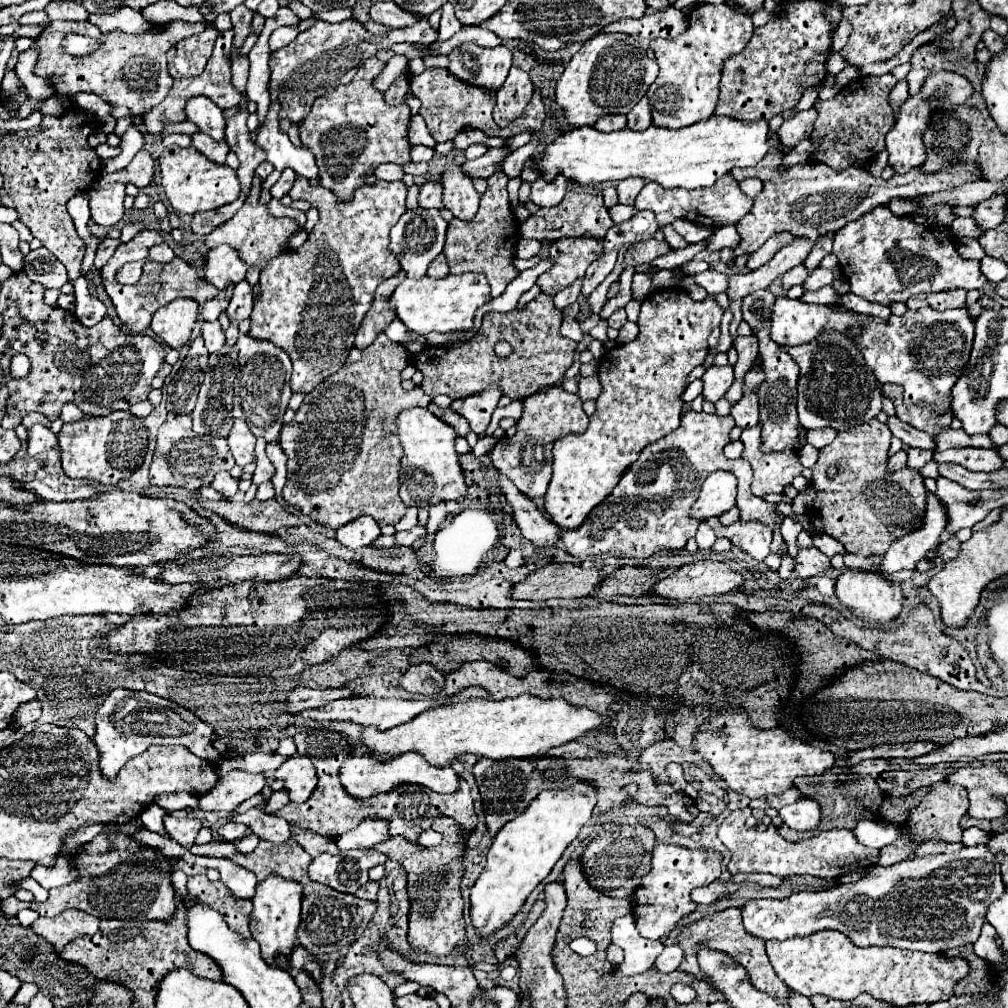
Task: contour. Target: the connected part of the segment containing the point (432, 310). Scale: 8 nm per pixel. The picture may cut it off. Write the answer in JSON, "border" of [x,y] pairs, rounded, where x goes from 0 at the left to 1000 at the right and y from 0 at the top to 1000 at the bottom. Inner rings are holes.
{"border":[[[458,272],[458,274],[442,274],[438,278],[431,276],[403,276],[387,294],[387,306],[393,310],[407,329],[411,331],[427,331],[427,329],[462,329],[468,327],[472,308],[482,302],[486,296],[482,294],[484,282],[478,272]]]}

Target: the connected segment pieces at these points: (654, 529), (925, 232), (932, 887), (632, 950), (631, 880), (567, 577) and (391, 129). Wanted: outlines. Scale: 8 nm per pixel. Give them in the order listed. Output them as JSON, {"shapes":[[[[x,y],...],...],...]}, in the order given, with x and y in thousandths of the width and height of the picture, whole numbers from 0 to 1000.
{"shapes":[[[[683,407],[669,429],[635,448],[633,456],[619,468],[609,488],[585,508],[577,524],[571,528],[558,526],[562,548],[573,556],[587,556],[597,552],[643,554],[657,546],[677,546],[692,524],[692,518],[685,516],[683,508],[692,494],[696,478],[710,466],[722,466],[731,474],[730,502],[734,516],[750,516],[770,526],[774,522],[770,518],[772,506],[744,486],[744,460],[740,460],[740,456],[722,456],[716,450],[716,444],[724,438],[722,431],[726,425],[728,417],[724,413],[716,415],[712,411]]],[[[871,204],[859,214],[839,222],[839,226],[831,228],[827,234],[827,252],[833,258],[835,274],[843,278],[845,290],[871,302],[887,302],[887,300],[899,300],[903,294],[911,290],[938,290],[938,288],[972,288],[978,282],[978,276],[972,270],[972,260],[968,258],[956,258],[950,254],[946,240],[933,242],[933,238],[927,234],[923,226],[911,226],[903,214],[887,214],[879,204]]],[[[978,837],[956,839],[946,847],[917,849],[891,855],[881,861],[861,861],[861,867],[845,877],[833,877],[817,885],[792,885],[780,893],[742,893],[734,905],[740,925],[758,933],[780,933],[786,929],[802,929],[813,923],[831,923],[847,937],[887,938],[913,944],[938,944],[956,937],[964,937],[972,929],[972,919],[978,913],[978,901],[996,885],[990,855]]],[[[629,909],[613,911],[607,919],[607,937],[619,942],[619,954],[613,958],[617,966],[633,966],[649,958],[651,948],[657,944],[659,937],[641,933],[633,927]]],[[[607,819],[607,823],[595,825],[577,845],[575,859],[579,871],[587,881],[599,885],[605,891],[621,891],[621,887],[633,881],[633,873],[645,863],[645,849],[649,841],[649,825],[641,819]]],[[[542,560],[508,581],[510,595],[540,597],[546,593],[577,593],[583,591],[599,575],[593,563],[567,560]]],[[[365,58],[347,83],[325,89],[312,101],[310,111],[298,123],[298,139],[312,151],[313,161],[317,163],[317,185],[331,190],[335,200],[349,198],[351,190],[361,185],[359,177],[369,173],[375,163],[389,161],[401,165],[407,161],[403,129],[409,113],[403,103],[387,107],[383,99],[379,99],[379,91],[369,87],[369,79],[379,67],[381,62]]]]}

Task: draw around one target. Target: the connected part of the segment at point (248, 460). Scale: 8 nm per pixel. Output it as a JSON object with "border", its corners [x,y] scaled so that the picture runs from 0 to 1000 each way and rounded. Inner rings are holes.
{"border":[[[242,417],[232,419],[228,433],[226,433],[226,442],[228,442],[230,452],[232,452],[236,462],[244,462],[244,460],[250,460],[254,456],[254,450],[252,450],[254,433],[248,429],[248,425]]]}

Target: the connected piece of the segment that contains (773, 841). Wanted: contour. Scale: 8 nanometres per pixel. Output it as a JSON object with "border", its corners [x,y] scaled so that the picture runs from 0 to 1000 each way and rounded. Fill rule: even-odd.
{"border":[[[740,802],[722,808],[722,812],[712,821],[712,831],[726,845],[726,853],[722,857],[724,867],[762,865],[776,871],[798,867],[814,871],[833,871],[841,865],[847,865],[855,857],[867,857],[871,853],[871,843],[855,839],[847,831],[847,827],[839,823],[813,825],[812,829],[796,835],[780,835],[778,831],[772,829],[772,823],[766,817],[754,825],[740,817]]]}

